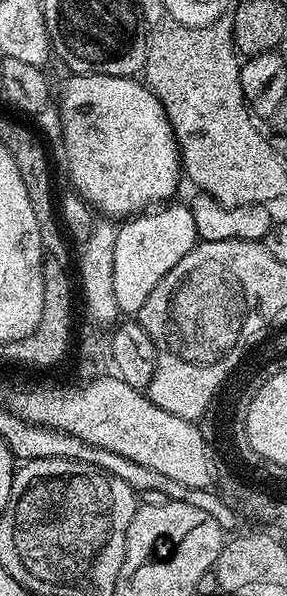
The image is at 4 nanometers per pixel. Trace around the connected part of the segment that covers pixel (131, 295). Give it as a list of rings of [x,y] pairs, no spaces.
[[[165,204],[160,208],[142,212],[117,227],[115,236],[115,304],[125,316],[136,315],[143,308],[143,300],[151,296],[155,284],[165,281],[167,272],[191,252],[199,239],[195,216],[188,205]]]

